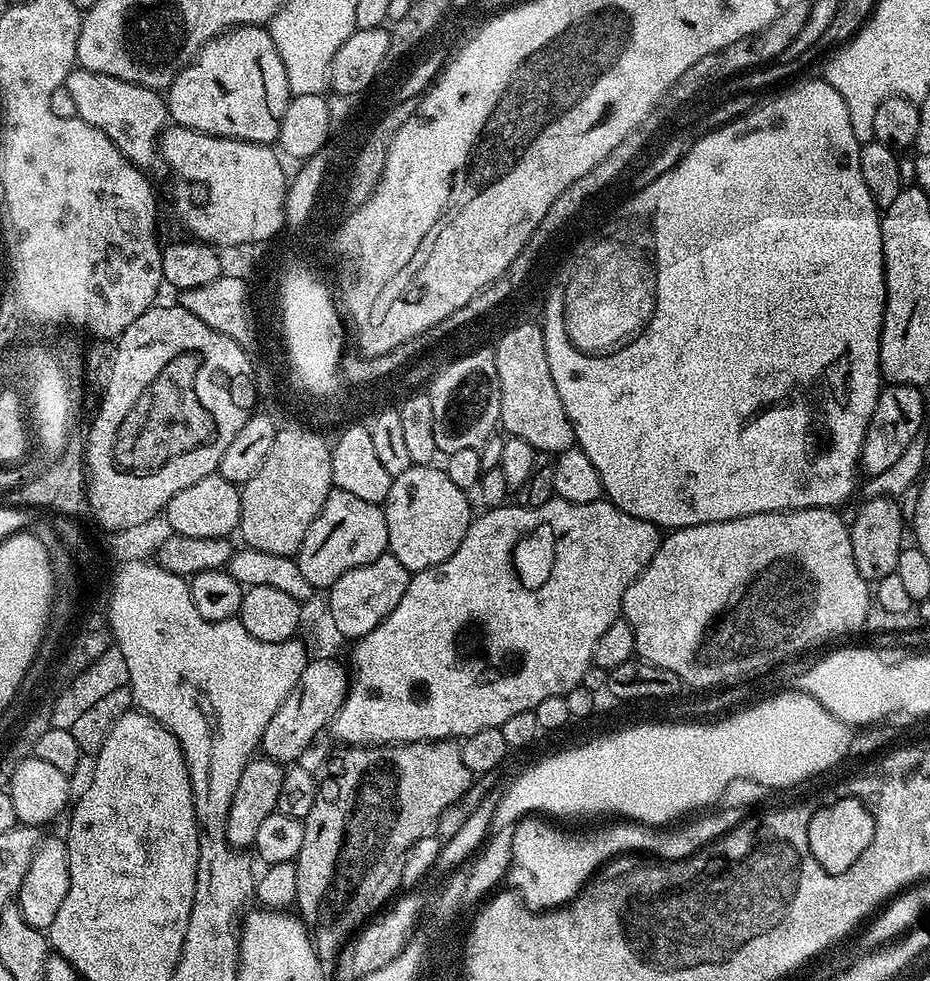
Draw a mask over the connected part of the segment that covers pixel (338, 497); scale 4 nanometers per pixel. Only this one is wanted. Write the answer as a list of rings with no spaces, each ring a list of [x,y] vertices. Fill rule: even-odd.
[[[333,490],[326,498],[318,518],[306,530],[306,538],[302,542],[298,555],[295,557],[296,565],[302,570],[306,582],[310,582],[313,590],[327,590],[331,588],[342,574],[354,570],[358,566],[366,566],[366,562],[374,562],[374,558],[385,555],[388,552],[388,527],[384,517],[384,509],[379,504],[362,502],[362,498],[355,494],[346,494],[339,490]]]

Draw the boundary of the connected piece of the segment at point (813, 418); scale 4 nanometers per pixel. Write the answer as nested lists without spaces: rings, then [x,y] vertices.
[[[817,78],[817,80],[808,80],[808,81],[806,81],[806,82],[805,82],[805,84],[800,84],[800,85],[798,85],[798,86],[797,86],[797,88],[792,88],[792,89],[790,89],[790,90],[789,90],[789,92],[784,92],[784,93],[782,93],[782,94],[781,94],[781,96],[776,96],[776,97],[774,97],[774,98],[773,98],[773,100],[768,100],[768,101],[766,101],[766,102],[765,102],[765,104],[764,104],[764,105],[763,105],[763,104],[764,104],[764,101],[763,101],[763,103],[761,103],[761,104],[760,104],[760,105],[759,105],[759,106],[757,106],[757,107],[755,107],[755,108],[753,108],[753,110],[752,110],[752,111],[750,111],[750,112],[748,112],[748,113],[747,113],[747,114],[745,114],[745,115],[744,115],[744,116],[742,116],[742,117],[738,117],[738,118],[737,118],[737,119],[736,119],[736,120],[732,120],[732,121],[730,121],[730,122],[729,122],[729,123],[728,123],[728,124],[724,124],[724,125],[722,125],[722,126],[720,126],[720,127],[716,127],[716,128],[713,128],[713,129],[712,129],[712,131],[705,131],[705,132],[704,132],[704,133],[703,133],[703,135],[701,135],[701,136],[700,136],[700,137],[702,137],[702,138],[701,138],[701,140],[700,140],[700,141],[698,141],[698,142],[697,142],[697,144],[696,144],[696,145],[694,145],[694,146],[693,146],[693,148],[692,148],[692,145],[691,145],[691,147],[689,147],[689,148],[688,148],[688,149],[687,149],[687,151],[685,151],[685,153],[684,153],[684,165],[682,165],[682,170],[681,170],[681,171],[680,171],[680,172],[679,172],[679,173],[678,173],[678,174],[674,174],[674,175],[673,175],[673,176],[670,176],[670,175],[668,175],[668,176],[667,176],[667,179],[666,179],[666,181],[667,181],[667,182],[668,182],[668,184],[667,184],[667,185],[666,185],[666,186],[665,186],[665,188],[664,188],[664,189],[663,189],[663,190],[662,190],[662,194],[661,194],[661,196],[660,196],[660,208],[659,208],[659,209],[656,209],[656,210],[655,210],[655,212],[656,212],[656,213],[657,213],[657,215],[658,215],[658,218],[657,218],[657,220],[655,220],[655,222],[654,222],[654,223],[652,223],[652,224],[651,224],[651,225],[650,225],[650,231],[652,231],[652,236],[653,236],[653,238],[654,238],[654,240],[655,240],[655,242],[656,242],[656,257],[655,257],[655,256],[654,256],[654,263],[655,263],[655,265],[656,265],[656,276],[650,276],[650,278],[646,278],[646,280],[648,280],[648,282],[646,282],[646,286],[644,286],[644,284],[640,284],[640,274],[636,274],[636,266],[640,266],[640,259],[641,259],[641,258],[643,258],[643,257],[644,257],[644,256],[645,256],[645,253],[644,253],[644,252],[643,252],[643,251],[640,251],[640,250],[638,250],[638,251],[636,251],[636,250],[634,250],[634,251],[632,251],[632,250],[631,250],[631,248],[630,248],[630,247],[629,247],[629,246],[628,246],[628,245],[627,245],[627,244],[628,244],[628,243],[626,243],[626,242],[625,242],[625,241],[624,241],[624,240],[620,240],[620,241],[618,241],[618,242],[613,242],[613,243],[611,243],[611,244],[609,244],[609,245],[607,245],[607,246],[606,246],[606,247],[603,247],[603,248],[602,248],[602,250],[601,250],[601,251],[600,251],[600,255],[599,255],[599,257],[598,257],[598,265],[599,265],[599,264],[600,264],[600,266],[598,266],[598,273],[599,273],[599,274],[600,274],[600,275],[602,275],[602,276],[603,276],[603,278],[604,278],[604,280],[600,280],[600,348],[610,348],[610,346],[616,346],[616,344],[620,344],[620,346],[618,346],[618,348],[612,348],[612,350],[608,350],[608,352],[606,352],[606,358],[604,358],[604,359],[603,359],[603,360],[602,360],[602,361],[600,361],[600,360],[599,360],[599,359],[597,359],[597,357],[596,357],[596,356],[595,356],[595,355],[582,355],[582,356],[581,356],[581,357],[580,357],[580,358],[579,358],[579,360],[572,360],[572,358],[570,358],[570,356],[552,356],[552,355],[550,355],[550,354],[548,354],[548,355],[547,355],[547,361],[548,361],[548,362],[550,362],[550,374],[551,374],[551,375],[552,375],[552,377],[553,377],[553,378],[554,378],[554,386],[558,386],[558,398],[562,398],[562,406],[563,406],[563,407],[564,407],[564,409],[565,409],[565,410],[566,410],[566,414],[567,414],[567,415],[568,415],[568,417],[569,417],[569,418],[570,418],[570,422],[571,422],[571,423],[572,423],[572,429],[573,429],[573,430],[574,430],[574,434],[575,434],[575,435],[576,435],[576,444],[577,444],[577,445],[578,445],[578,446],[579,446],[579,448],[581,448],[581,449],[582,449],[582,450],[583,450],[583,451],[584,451],[584,453],[585,453],[585,454],[586,454],[586,458],[590,458],[590,462],[594,462],[594,470],[598,470],[598,474],[599,474],[599,475],[600,475],[600,477],[601,477],[601,478],[602,478],[602,486],[603,486],[603,487],[604,487],[604,496],[605,496],[605,497],[607,497],[607,499],[609,499],[609,500],[611,500],[611,502],[612,502],[612,504],[613,504],[613,505],[614,505],[614,506],[618,506],[618,507],[619,507],[619,508],[621,508],[621,509],[622,509],[622,510],[626,510],[626,514],[634,514],[634,518],[642,518],[642,519],[643,519],[643,520],[645,520],[645,521],[646,521],[646,522],[650,522],[650,523],[651,523],[651,524],[654,524],[654,525],[656,525],[656,527],[657,527],[657,528],[659,528],[659,529],[661,529],[661,530],[675,530],[675,529],[678,529],[678,528],[689,528],[689,527],[690,527],[690,526],[698,526],[698,525],[699,525],[699,524],[713,524],[713,523],[714,523],[714,522],[726,522],[726,521],[727,521],[727,520],[733,520],[733,519],[734,519],[734,518],[746,518],[746,517],[747,517],[747,516],[749,516],[749,515],[750,515],[750,514],[766,514],[766,513],[767,513],[767,512],[790,512],[790,511],[792,511],[792,509],[794,509],[794,508],[830,508],[830,509],[833,509],[833,510],[836,510],[836,509],[839,509],[839,508],[840,508],[840,507],[841,507],[841,506],[840,506],[840,505],[839,505],[839,504],[844,504],[844,503],[846,503],[846,502],[847,502],[847,500],[848,500],[848,499],[850,499],[850,498],[851,498],[851,496],[852,496],[852,495],[854,495],[854,494],[855,494],[855,492],[856,492],[856,472],[857,472],[857,476],[858,476],[858,469],[859,469],[859,468],[860,468],[860,455],[861,455],[861,454],[862,454],[862,446],[863,446],[863,445],[864,445],[864,439],[865,439],[865,438],[866,438],[866,430],[867,430],[867,429],[868,429],[868,423],[869,423],[869,422],[870,422],[870,421],[871,421],[871,420],[872,420],[872,415],[873,415],[873,414],[874,414],[874,410],[875,410],[875,409],[876,409],[876,403],[877,403],[877,402],[878,402],[878,398],[879,398],[879,397],[880,397],[880,390],[881,390],[881,387],[882,387],[882,377],[881,377],[881,374],[880,374],[880,331],[881,331],[881,330],[882,330],[882,322],[883,322],[883,321],[884,321],[884,303],[885,303],[885,302],[886,302],[886,286],[885,286],[885,285],[884,285],[884,251],[883,251],[883,250],[882,250],[882,230],[881,230],[881,229],[880,229],[880,218],[881,218],[881,215],[882,215],[882,212],[881,212],[881,209],[879,209],[879,208],[877,208],[877,207],[876,207],[876,203],[875,203],[875,202],[874,202],[874,198],[870,198],[870,190],[869,190],[869,189],[868,189],[868,188],[867,188],[867,186],[866,186],[866,182],[865,182],[865,181],[864,181],[864,179],[862,179],[862,166],[858,166],[858,154],[859,154],[859,153],[860,153],[860,145],[861,145],[861,143],[862,143],[862,142],[861,142],[861,140],[859,140],[859,139],[858,139],[858,138],[854,138],[854,126],[850,126],[850,114],[849,114],[849,113],[848,113],[848,111],[847,111],[847,110],[846,110],[846,102],[842,102],[842,94],[838,94],[838,90],[834,90],[834,86],[830,86],[830,85],[829,85],[829,84],[828,84],[828,82],[827,82],[827,80],[825,80],[825,79],[823,79],[823,78]]]

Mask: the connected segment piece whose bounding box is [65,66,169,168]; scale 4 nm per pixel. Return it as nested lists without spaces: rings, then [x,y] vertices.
[[[79,66],[68,75],[65,87],[74,93],[77,116],[115,140],[130,162],[146,168],[157,159],[159,136],[169,119],[167,101],[157,89],[138,86],[113,75],[86,71]]]

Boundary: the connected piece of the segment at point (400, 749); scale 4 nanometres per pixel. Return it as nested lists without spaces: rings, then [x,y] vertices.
[[[455,739],[419,740],[413,744],[385,744],[383,746],[344,746],[339,750],[341,752],[336,752],[329,758],[328,765],[324,768],[324,777],[323,774],[319,777],[317,800],[311,807],[310,814],[303,819],[304,841],[302,850],[294,861],[298,870],[298,890],[294,908],[308,927],[314,950],[324,962],[335,961],[344,945],[351,940],[354,934],[360,932],[393,899],[392,891],[396,888],[396,880],[392,877],[392,871],[396,872],[401,867],[402,861],[411,847],[420,842],[424,836],[433,835],[443,811],[451,804],[460,803],[463,795],[474,781],[474,773],[466,770],[466,762],[462,762],[460,744]]]

